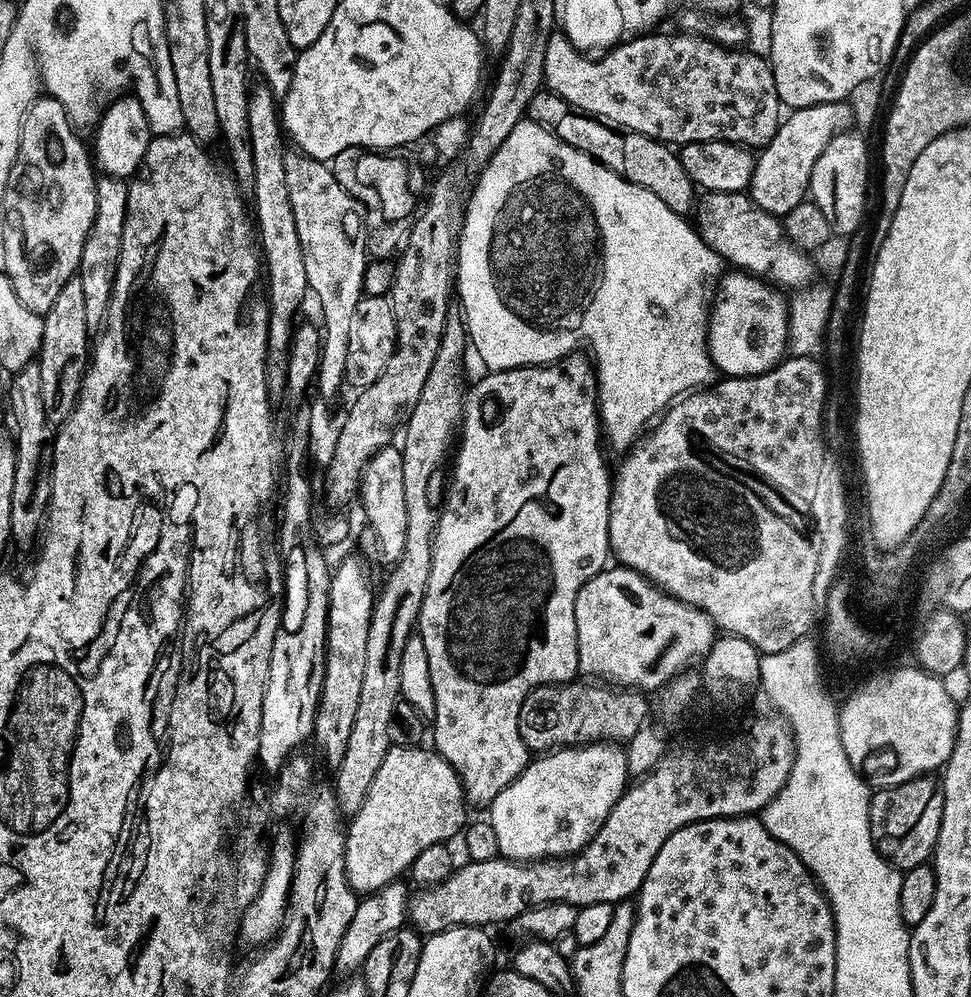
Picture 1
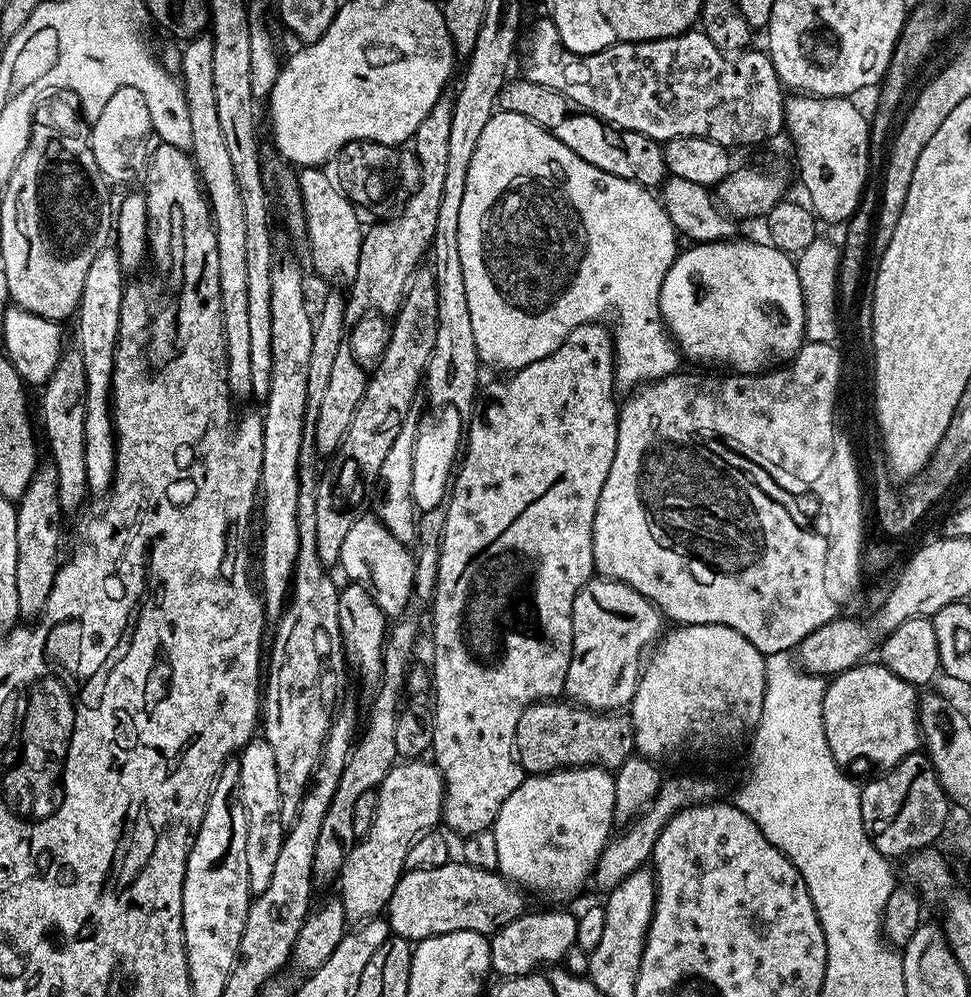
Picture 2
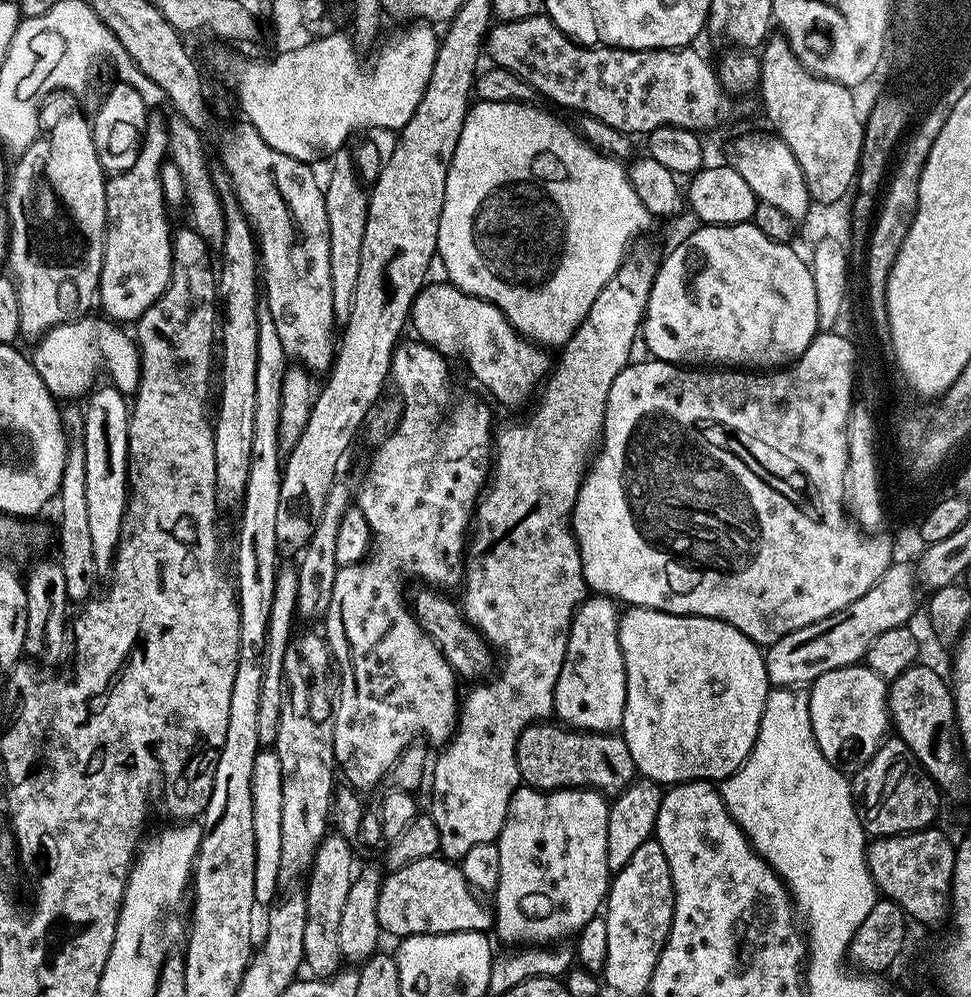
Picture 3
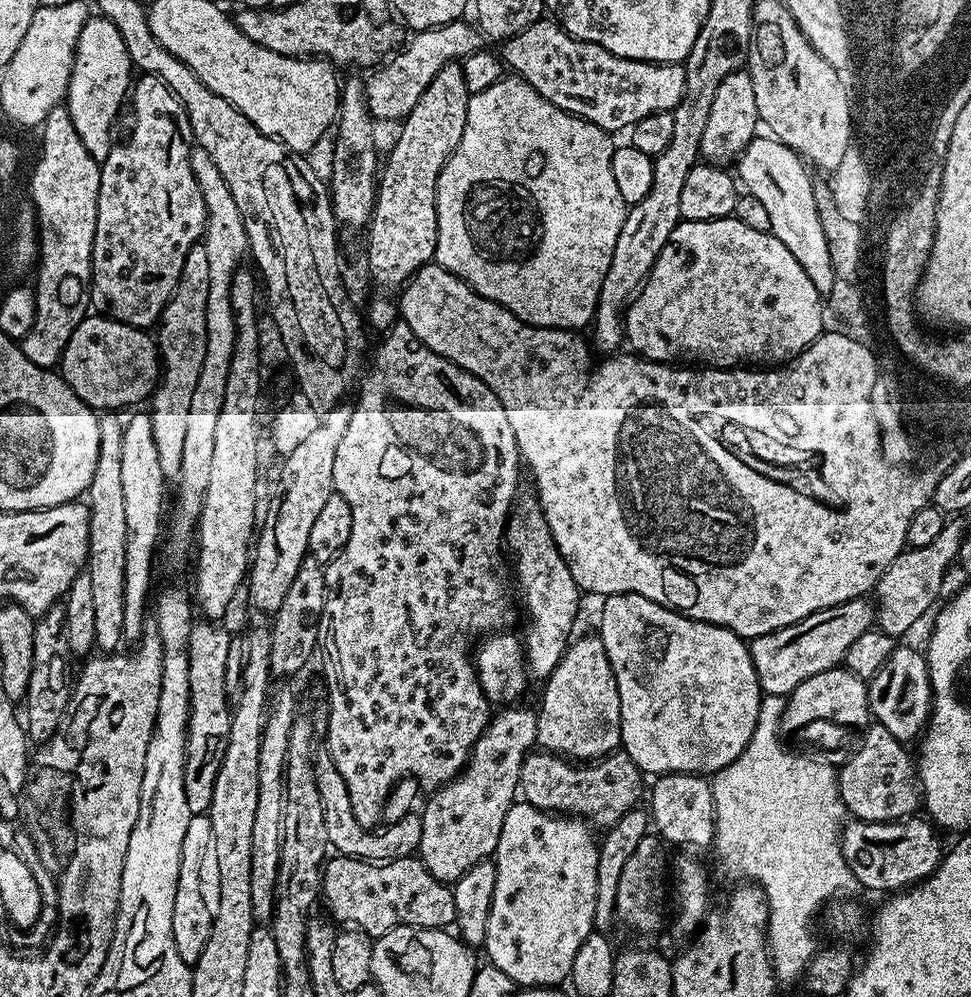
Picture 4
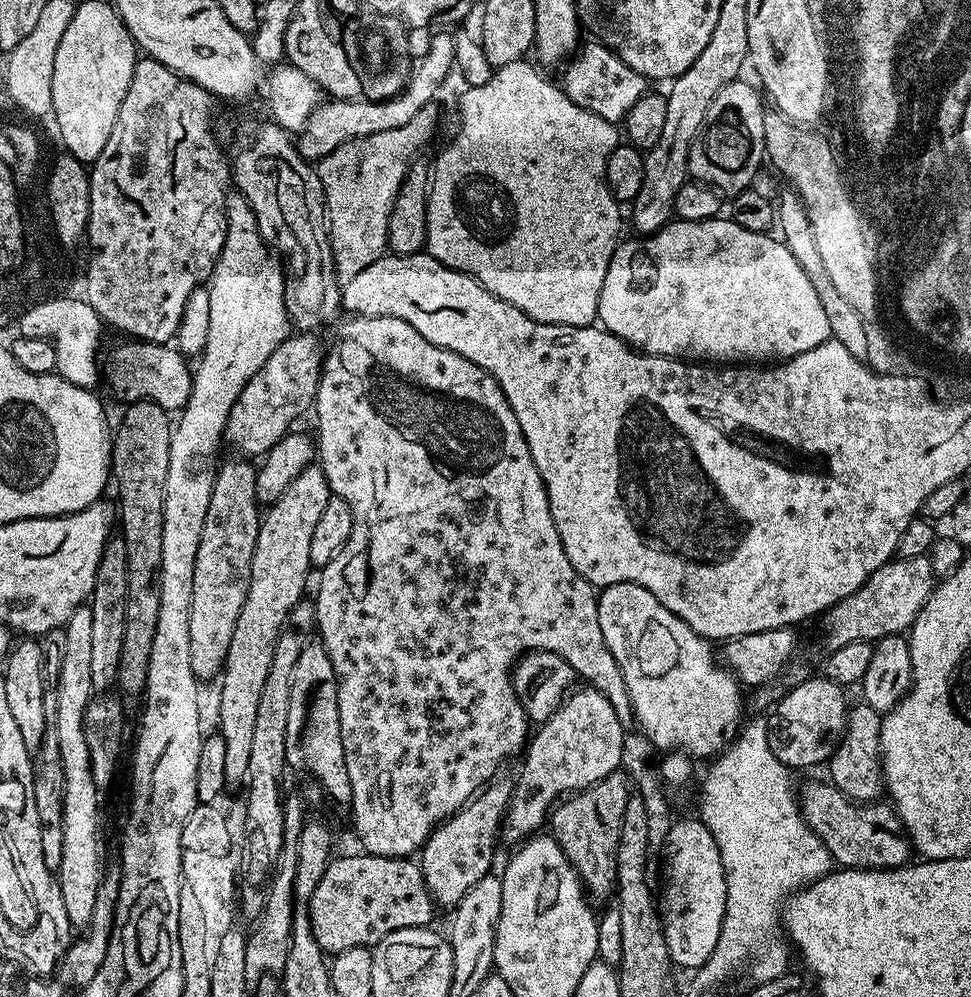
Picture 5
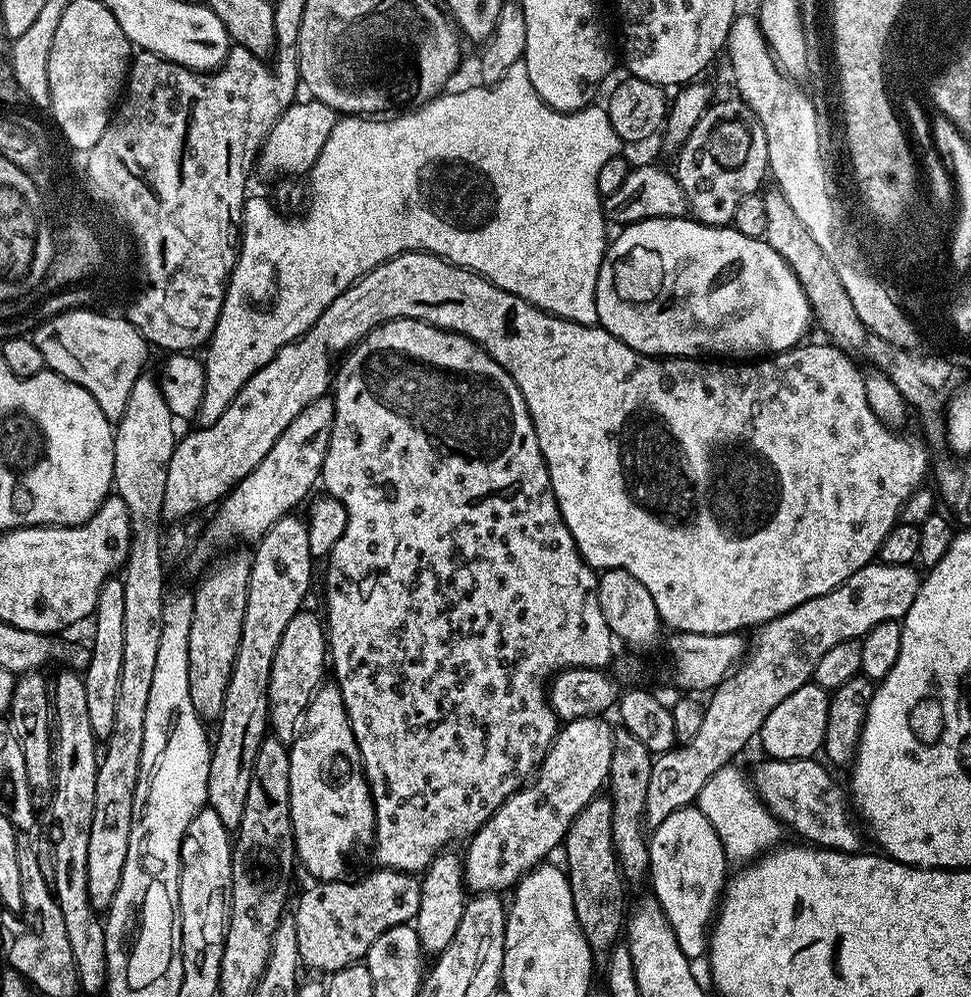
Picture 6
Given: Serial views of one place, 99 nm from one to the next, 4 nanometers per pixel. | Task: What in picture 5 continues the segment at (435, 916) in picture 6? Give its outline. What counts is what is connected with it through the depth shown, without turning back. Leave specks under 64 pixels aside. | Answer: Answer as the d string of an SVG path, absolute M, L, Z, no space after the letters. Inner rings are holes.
M493 778L488 781L486 787L477 792L467 804L462 805L459 810L447 820L443 820L438 827L430 834L430 838L418 853L418 863L420 872L424 876L424 881L428 887L428 893L432 895L433 901L440 904L447 910L455 909L458 902L462 902L462 894L478 882L478 878L489 875L493 871L492 855L496 852L496 836L501 835L504 814L508 811L508 804L512 800L513 781Z

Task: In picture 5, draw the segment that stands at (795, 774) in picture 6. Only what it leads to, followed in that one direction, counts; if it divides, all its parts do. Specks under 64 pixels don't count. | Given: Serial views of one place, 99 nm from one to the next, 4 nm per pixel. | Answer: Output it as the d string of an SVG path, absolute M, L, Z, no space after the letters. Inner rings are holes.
M827 779L808 780L798 788L798 803L804 820L818 834L820 841L832 856L837 865L846 868L903 868L909 863L914 849L908 843L908 835L900 825L900 818L896 815L895 807L884 802L860 802L852 800L842 790L838 790Z

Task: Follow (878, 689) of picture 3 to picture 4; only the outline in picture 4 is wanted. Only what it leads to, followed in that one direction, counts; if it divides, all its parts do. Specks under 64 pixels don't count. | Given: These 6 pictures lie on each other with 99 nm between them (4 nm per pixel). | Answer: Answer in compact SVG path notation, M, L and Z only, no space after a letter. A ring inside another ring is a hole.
M841 666L822 674L814 674L814 678L806 678L806 682L788 693L784 701L784 712L780 715L780 732L785 737L800 735L804 740L816 740L821 736L828 740L831 736L852 732L855 728L863 730L869 723L868 685Z

